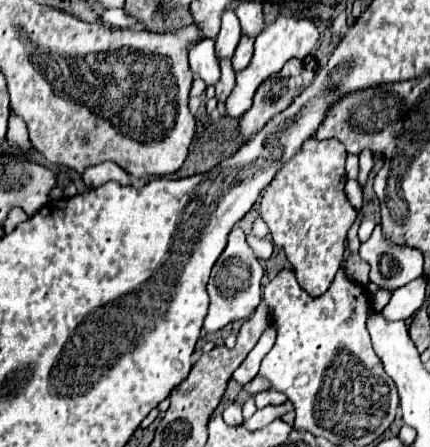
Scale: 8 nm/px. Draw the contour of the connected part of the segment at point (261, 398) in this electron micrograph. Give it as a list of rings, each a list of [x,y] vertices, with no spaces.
[[[276,390],[263,391],[254,396],[254,400],[258,409],[262,409],[269,404],[282,404],[288,398],[285,394]]]

